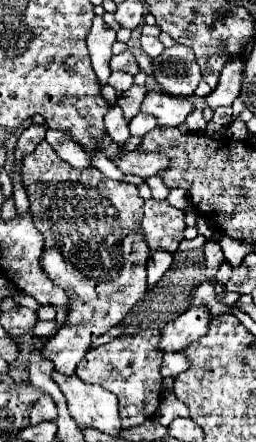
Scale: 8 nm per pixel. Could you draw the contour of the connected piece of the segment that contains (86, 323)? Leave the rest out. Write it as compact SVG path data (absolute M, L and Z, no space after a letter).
M46 142L22 158L22 184L30 198L30 214L34 226L44 234L44 252L40 264L54 284L58 284L70 298L64 326L52 336L44 348L44 356L54 362L54 368L62 374L74 374L76 364L84 358L90 344L96 338L120 324L124 316L146 294L146 262L148 246L144 238L134 236L136 220L142 216L144 200L138 196L138 188L128 182L116 182L106 178L98 168L72 168L64 162Z

